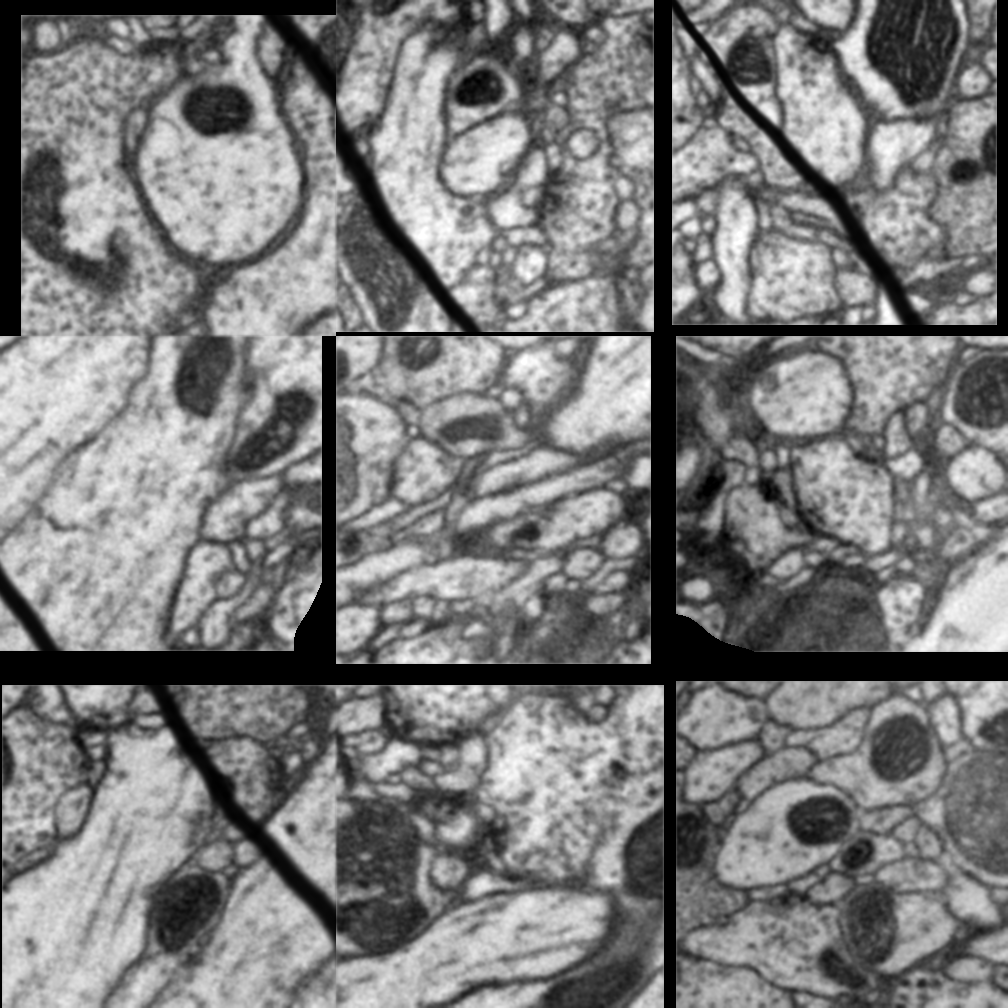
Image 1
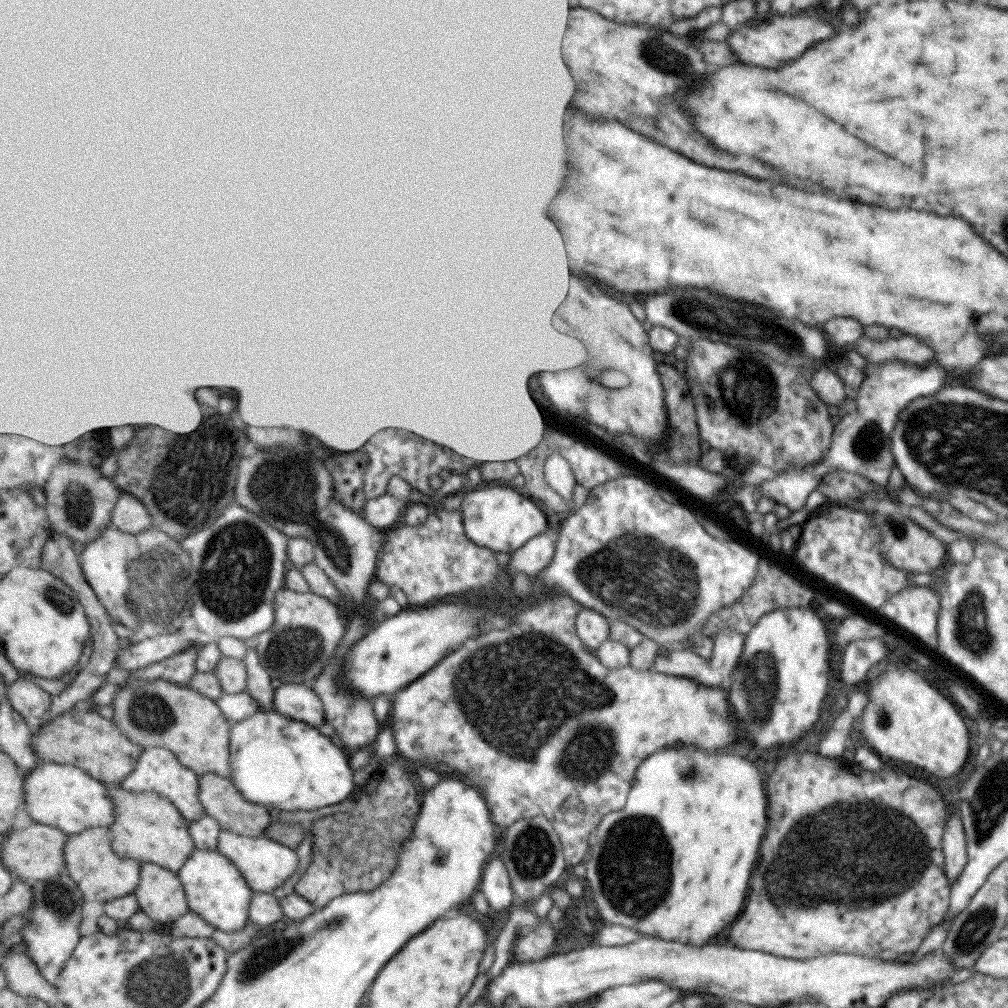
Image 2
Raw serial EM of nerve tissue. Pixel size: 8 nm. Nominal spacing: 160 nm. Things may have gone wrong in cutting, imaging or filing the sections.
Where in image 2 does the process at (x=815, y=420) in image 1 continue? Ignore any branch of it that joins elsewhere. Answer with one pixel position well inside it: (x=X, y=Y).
(x=904, y=719)

